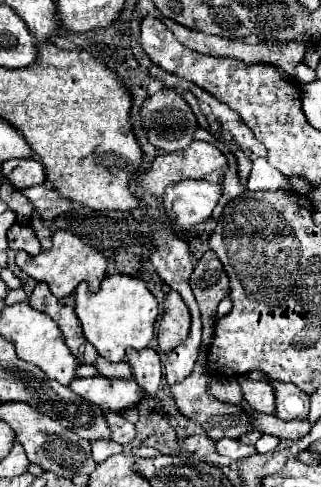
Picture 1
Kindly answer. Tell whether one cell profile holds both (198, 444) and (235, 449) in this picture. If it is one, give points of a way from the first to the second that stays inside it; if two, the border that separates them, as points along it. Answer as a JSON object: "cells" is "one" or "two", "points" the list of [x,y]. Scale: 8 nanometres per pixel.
{"cells":"two","points":[[217,440],[216,447],[218,448],[218,453],[221,453],[223,456],[229,457],[231,460]]}

